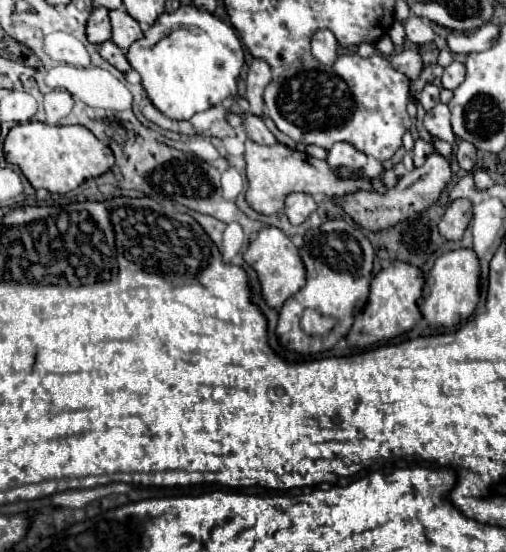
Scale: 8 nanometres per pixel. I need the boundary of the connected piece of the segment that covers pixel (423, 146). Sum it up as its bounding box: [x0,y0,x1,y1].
[412,138,434,168]

